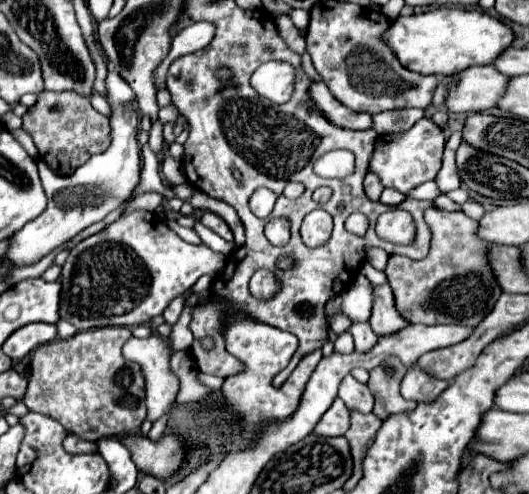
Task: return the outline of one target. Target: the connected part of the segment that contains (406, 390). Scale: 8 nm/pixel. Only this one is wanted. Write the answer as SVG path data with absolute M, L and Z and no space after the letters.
M413 365L401 381L401 395L417 403L433 403L447 387L447 381L433 379L431 375L423 373L417 365Z

